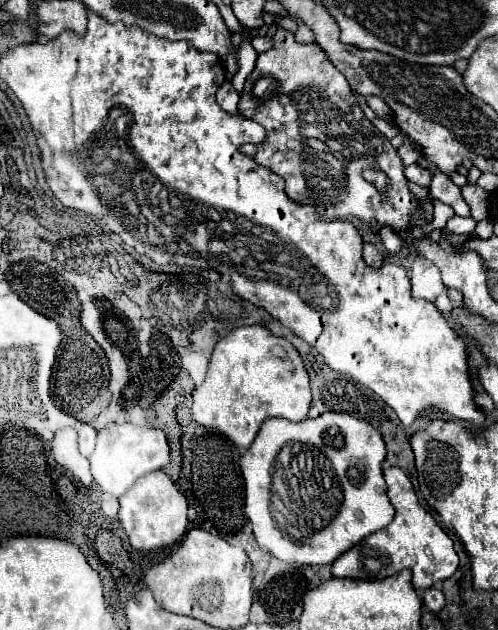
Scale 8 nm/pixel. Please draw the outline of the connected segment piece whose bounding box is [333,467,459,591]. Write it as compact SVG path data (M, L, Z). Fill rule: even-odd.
M387 467L383 469L383 475L387 481L387 495L395 507L395 519L389 527L367 535L367 539L361 541L363 547L359 543L337 557L333 563L333 575L353 579L385 579L399 573L401 569L409 569L413 573L411 583L417 591L429 589L435 583L449 579L459 567L459 557L453 549L453 541L433 519L433 515L419 505L409 477L399 467Z

